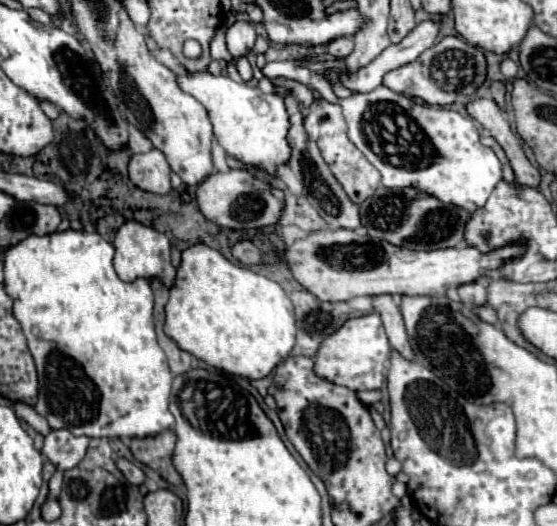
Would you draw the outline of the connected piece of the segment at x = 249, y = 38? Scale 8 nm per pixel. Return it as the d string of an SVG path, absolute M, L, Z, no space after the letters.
M236 20L226 32L226 44L234 58L246 56L246 52L254 46L254 40L256 40L256 30L254 24L248 20Z

